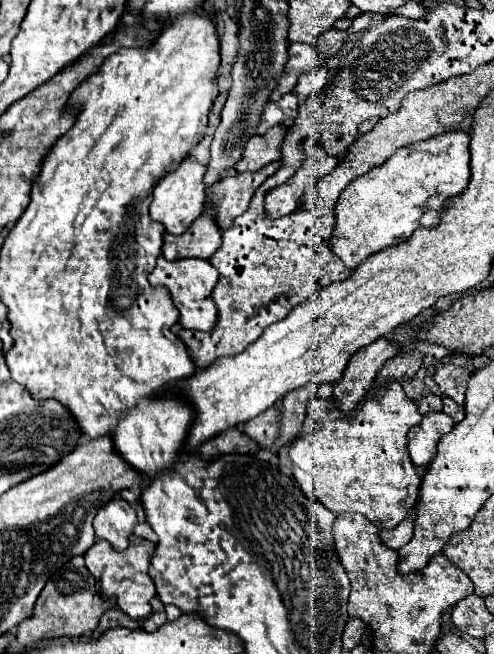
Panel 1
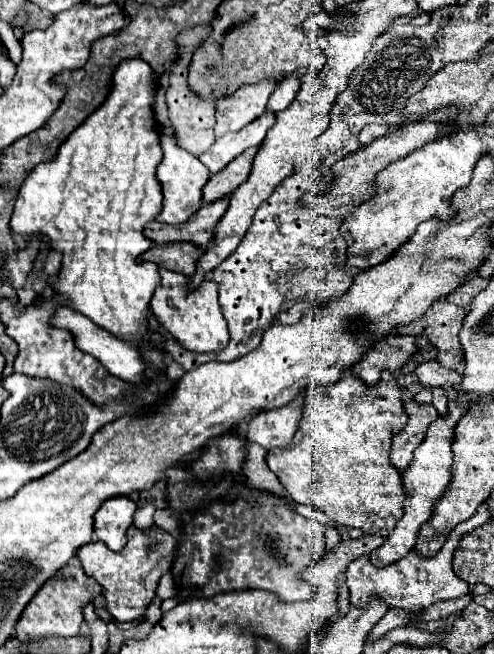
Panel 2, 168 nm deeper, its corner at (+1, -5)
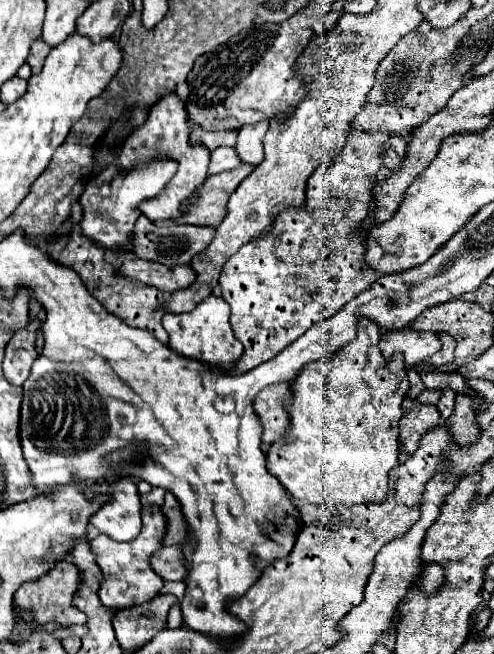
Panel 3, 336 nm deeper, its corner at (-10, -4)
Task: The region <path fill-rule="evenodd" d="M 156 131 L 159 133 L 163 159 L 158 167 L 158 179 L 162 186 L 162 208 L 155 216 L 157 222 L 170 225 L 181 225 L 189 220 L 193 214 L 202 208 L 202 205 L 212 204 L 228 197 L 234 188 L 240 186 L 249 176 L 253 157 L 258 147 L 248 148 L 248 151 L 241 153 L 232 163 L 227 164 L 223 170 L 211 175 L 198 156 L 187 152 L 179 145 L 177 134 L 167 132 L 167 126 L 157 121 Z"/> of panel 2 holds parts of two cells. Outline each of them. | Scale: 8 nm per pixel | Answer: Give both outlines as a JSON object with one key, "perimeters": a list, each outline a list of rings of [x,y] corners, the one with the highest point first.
{"perimeters":[[[[158,121],[155,127],[163,149],[163,159],[157,171],[162,186],[162,208],[155,220],[163,224],[181,225],[202,208],[202,189],[207,184],[211,172],[200,162],[198,156],[187,152],[179,145],[175,131],[167,132],[167,126]]],[[[258,147],[248,148],[248,151],[233,159],[223,170],[210,176],[202,189],[202,205],[221,201],[247,180],[257,149]]]]}

